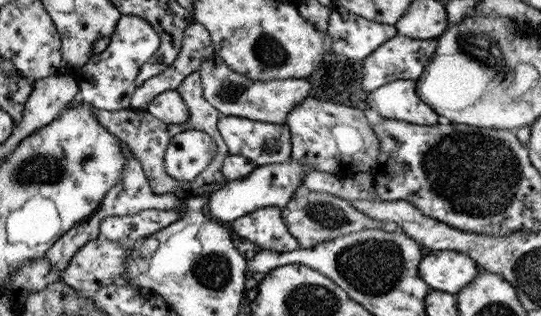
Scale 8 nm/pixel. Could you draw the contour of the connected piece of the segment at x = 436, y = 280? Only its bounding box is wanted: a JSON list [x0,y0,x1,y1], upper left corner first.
[418,250,479,295]

